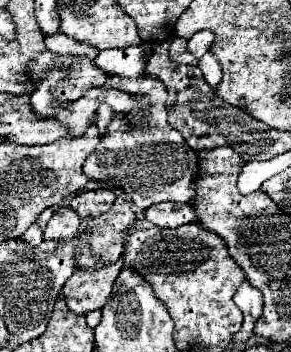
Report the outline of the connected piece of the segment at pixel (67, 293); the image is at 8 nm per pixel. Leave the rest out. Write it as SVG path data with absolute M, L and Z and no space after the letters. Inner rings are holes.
M117 260L115 264L105 264L101 270L95 272L83 272L83 268L79 268L71 276L71 280L67 280L61 296L67 298L67 306L79 316L99 310L111 296L113 284L121 268L121 260Z

